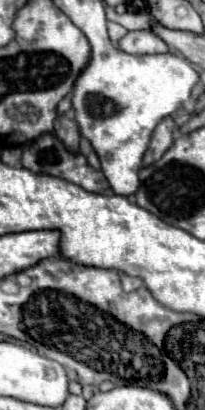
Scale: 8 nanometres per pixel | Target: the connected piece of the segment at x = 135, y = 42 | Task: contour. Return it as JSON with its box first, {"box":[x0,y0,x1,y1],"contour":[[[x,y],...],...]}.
{"box":[118,31,168,55],"contour":[[[130,31],[118,47],[132,55],[146,55],[146,53],[168,53],[168,45],[162,37],[158,37],[154,31]]]}

